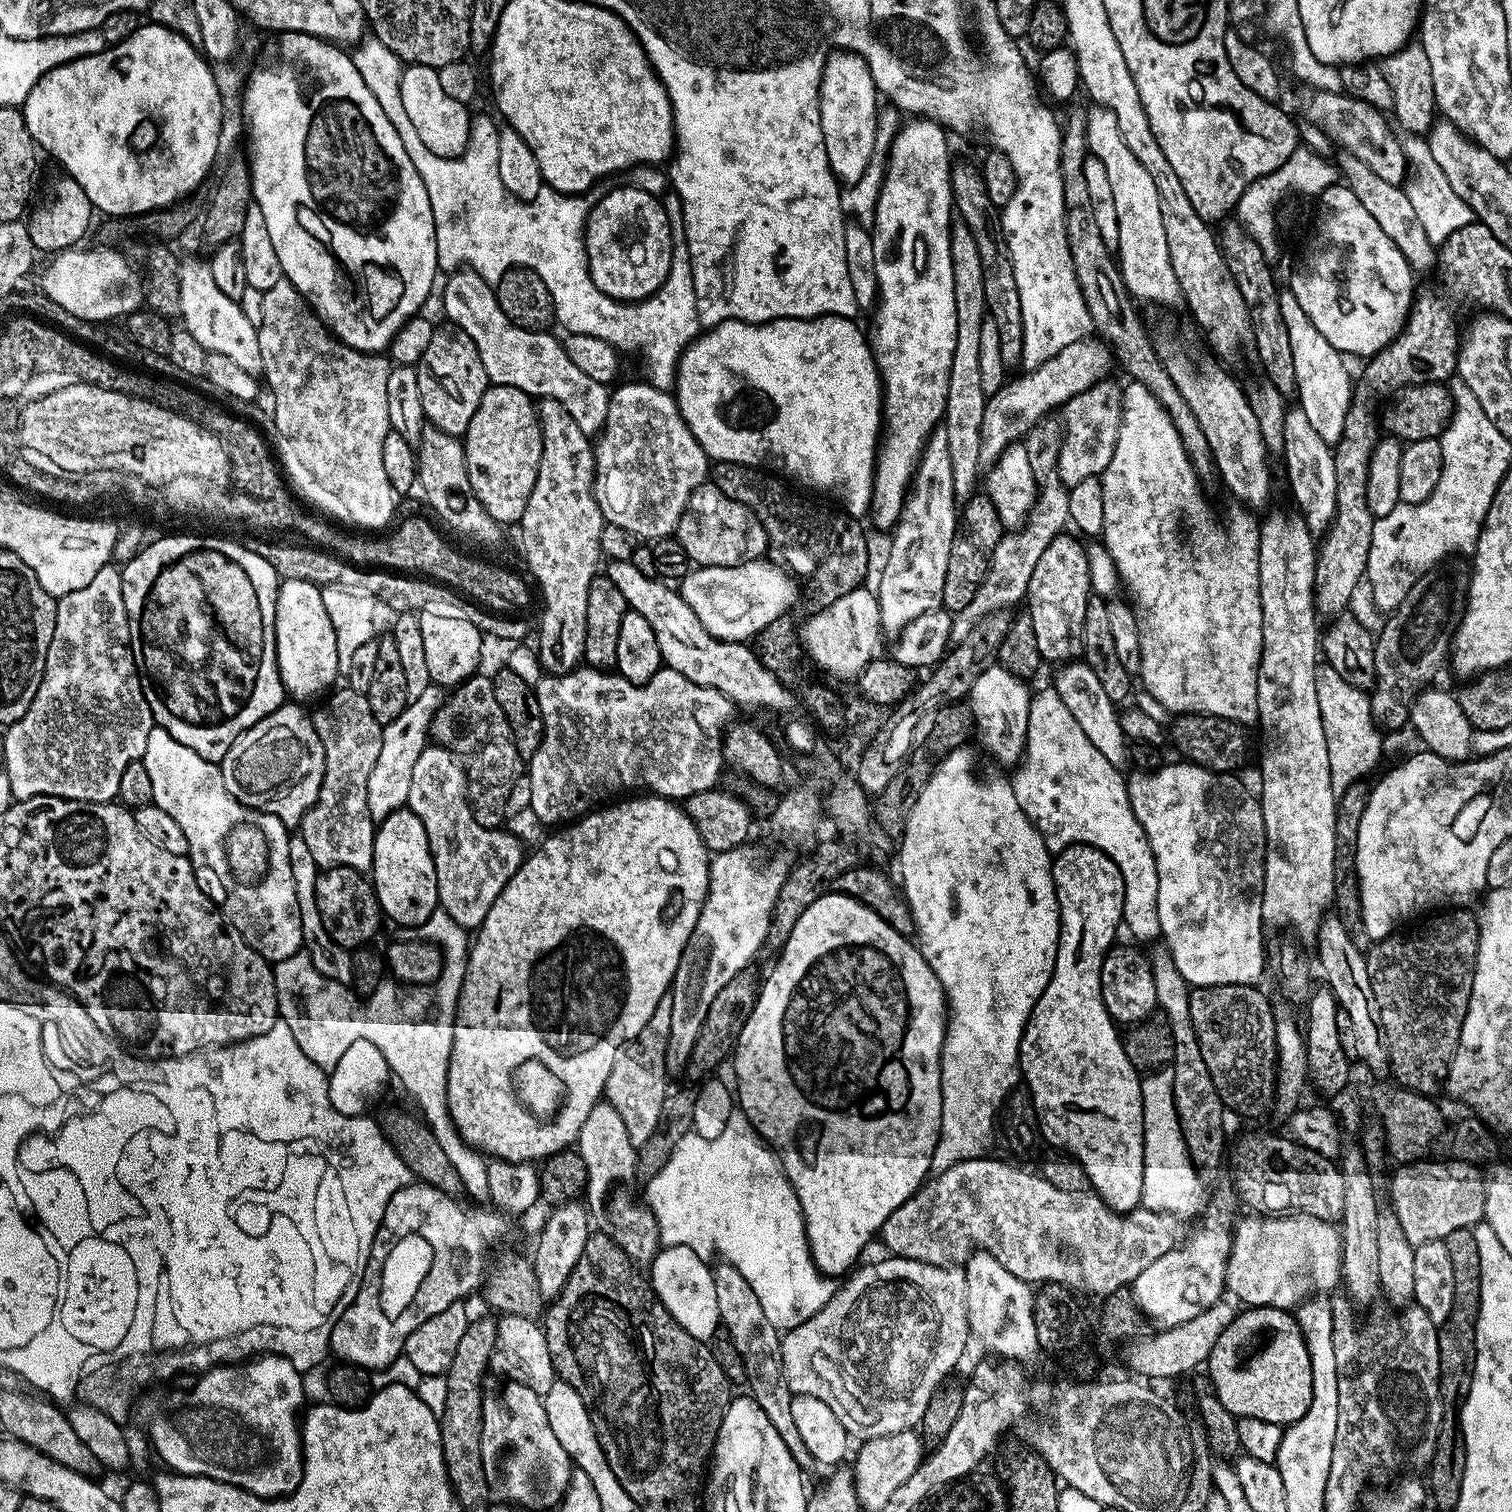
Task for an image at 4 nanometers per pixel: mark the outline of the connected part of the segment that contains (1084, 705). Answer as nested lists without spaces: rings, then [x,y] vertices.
[[[1068,662],[1061,668],[1064,669],[1057,674],[1054,681],[1058,698],[1062,698],[1066,710],[1074,714],[1074,722],[1082,726],[1082,734],[1090,738],[1090,746],[1094,746],[1094,750],[1101,752],[1106,762],[1110,762],[1118,769],[1123,769],[1128,760],[1130,744],[1124,737],[1122,726],[1119,725],[1120,715],[1117,705],[1098,682],[1098,674],[1094,674],[1094,670],[1090,670],[1090,666],[1083,662]]]

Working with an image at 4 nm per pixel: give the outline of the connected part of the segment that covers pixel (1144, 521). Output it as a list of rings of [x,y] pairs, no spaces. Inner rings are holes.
[[[1135,382],[1129,383],[1129,388],[1123,389],[1124,393],[1124,413],[1120,419],[1120,429],[1118,430],[1118,442],[1114,446],[1114,458],[1110,458],[1110,466],[1106,466],[1103,474],[1104,481],[1104,505],[1106,514],[1104,515],[1104,530],[1102,533],[1102,543],[1108,548],[1110,556],[1117,567],[1120,576],[1120,583],[1132,595],[1131,603],[1142,621],[1142,635],[1140,638],[1140,679],[1143,691],[1149,692],[1152,696],[1157,696],[1166,706],[1172,704],[1184,704],[1184,712],[1198,712],[1209,716],[1223,716],[1226,720],[1234,720],[1241,726],[1247,724],[1255,725],[1258,717],[1256,714],[1256,671],[1260,665],[1260,648],[1262,642],[1262,602],[1260,601],[1260,524],[1255,520],[1253,513],[1247,507],[1236,506],[1236,509],[1228,516],[1224,528],[1212,517],[1212,512],[1208,509],[1208,504],[1204,501],[1204,496],[1200,493],[1201,481],[1192,468],[1190,458],[1178,438],[1178,430],[1174,430],[1174,422],[1170,414],[1146,390],[1146,386]],[[1180,519],[1184,519],[1184,524],[1188,527],[1188,556],[1180,549],[1180,544],[1176,541],[1176,535],[1180,532]]]

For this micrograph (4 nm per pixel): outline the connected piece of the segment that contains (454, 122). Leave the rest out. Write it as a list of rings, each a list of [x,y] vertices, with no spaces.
[[[417,64],[407,65],[400,73],[400,89],[402,90],[402,106],[406,106],[406,114],[414,130],[418,130],[418,138],[426,142],[430,151],[439,156],[462,155],[472,133],[473,113],[469,105],[454,102],[454,98],[449,98],[442,91],[436,69]]]

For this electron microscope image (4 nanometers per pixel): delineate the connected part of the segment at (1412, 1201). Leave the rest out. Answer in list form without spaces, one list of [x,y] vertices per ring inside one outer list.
[[[1447,1158],[1448,1160],[1421,1159],[1419,1162],[1405,1163],[1397,1167],[1397,1172],[1392,1176],[1392,1201],[1390,1206],[1395,1210],[1402,1230],[1405,1231],[1406,1238],[1415,1246],[1430,1242],[1431,1240],[1443,1240],[1446,1234],[1451,1234],[1454,1230],[1472,1228],[1484,1220],[1484,1186],[1485,1177],[1480,1176],[1480,1172],[1475,1163],[1467,1160]]]

